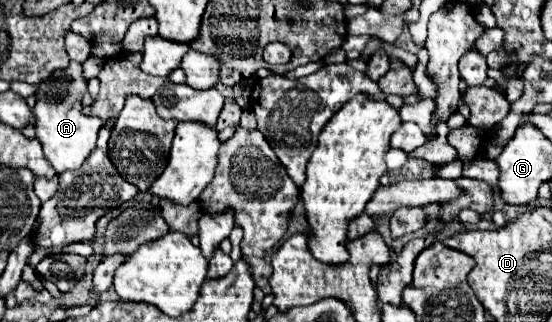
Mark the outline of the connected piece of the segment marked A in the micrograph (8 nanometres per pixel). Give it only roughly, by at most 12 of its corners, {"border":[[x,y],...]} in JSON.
{"border":[[73,60],[41,82],[37,140],[55,172],[81,168],[99,118],[83,114],[87,84]]}

